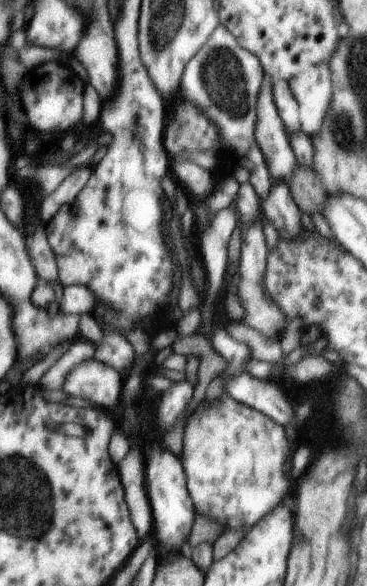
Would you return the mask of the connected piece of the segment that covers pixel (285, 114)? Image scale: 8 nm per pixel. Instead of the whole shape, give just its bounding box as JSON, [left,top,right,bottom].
[272,80,301,133]

